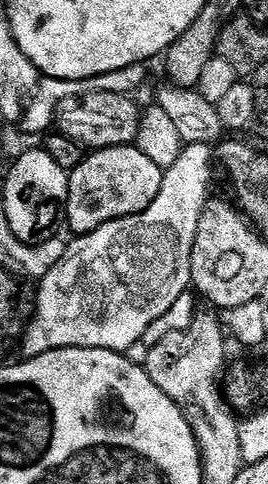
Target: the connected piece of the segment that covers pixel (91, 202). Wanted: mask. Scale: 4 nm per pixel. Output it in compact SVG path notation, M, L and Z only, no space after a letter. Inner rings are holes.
M125 146L123 148L101 148L99 150L93 151L91 154L85 155L84 161L72 171L72 173L68 177L68 207L66 209L66 224L70 229L73 228L73 233L83 234L85 232L93 232L94 230L98 230L102 227L106 222L114 222L115 220L121 220L122 218L126 218L127 216L133 216L134 214L138 214L142 210L146 210L146 206L150 206L150 202L154 202L154 198L158 198L158 194L162 190L162 182L164 181L164 169L159 168L158 166L154 166L154 162L150 162L150 158L146 158L146 154L142 154L142 150L135 146Z

